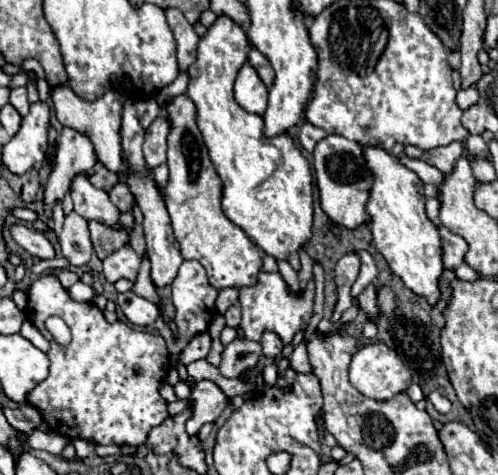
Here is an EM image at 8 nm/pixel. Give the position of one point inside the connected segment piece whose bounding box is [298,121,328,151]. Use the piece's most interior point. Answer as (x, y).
(309, 135)

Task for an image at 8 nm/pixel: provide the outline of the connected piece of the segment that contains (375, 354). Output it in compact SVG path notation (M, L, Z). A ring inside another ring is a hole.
M382 343L362 347L350 363L350 383L370 399L390 399L410 385L410 373L396 351Z

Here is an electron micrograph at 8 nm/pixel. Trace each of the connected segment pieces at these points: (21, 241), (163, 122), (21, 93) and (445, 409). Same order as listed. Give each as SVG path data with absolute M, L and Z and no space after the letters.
M14 225L10 229L14 241L26 249L32 257L38 257L38 259L54 259L56 257L56 251L52 247L52 243L46 239L44 233L40 231L34 231L30 227L24 227L24 225Z
M160 115L150 129L146 131L144 141L144 159L148 167L158 167L166 163L166 139L170 135L170 119L166 115Z
M12 89L12 93L10 93L10 103L18 109L18 113L20 113L22 117L28 115L30 103L28 103L28 97L26 97L26 89Z
M433 391L427 396L427 398L439 413L447 414L451 411L450 401L440 393Z

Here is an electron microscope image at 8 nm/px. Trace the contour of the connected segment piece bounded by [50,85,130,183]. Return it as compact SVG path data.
M58 85L58 87L50 89L50 99L52 99L54 113L56 113L58 121L62 125L72 127L78 133L86 135L92 141L100 163L108 171L116 173L120 183L126 183L126 177L130 173L130 163L126 161L126 153L122 147L122 117L120 117L124 95L120 91L108 91L96 101L84 101L84 99L78 99L68 85Z

